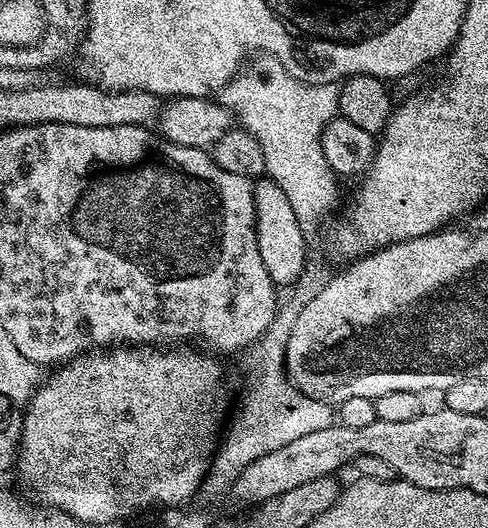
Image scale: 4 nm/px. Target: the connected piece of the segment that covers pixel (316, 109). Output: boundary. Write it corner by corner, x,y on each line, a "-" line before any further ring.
257,55
215,95
215,100
220,105
231,110
234,118
239,122
240,128
258,140
262,147
268,180
275,182
283,189
288,202
291,203
292,210
295,211
299,227
306,235
312,235
324,223
325,216
337,205
339,178
336,173
331,171
331,167
323,155
321,136
323,127
327,127
331,118
338,116
340,90
340,84
335,81
326,85
312,85
306,81
295,79
295,75
291,75
287,71
287,67
283,67
283,63
279,63
277,57

